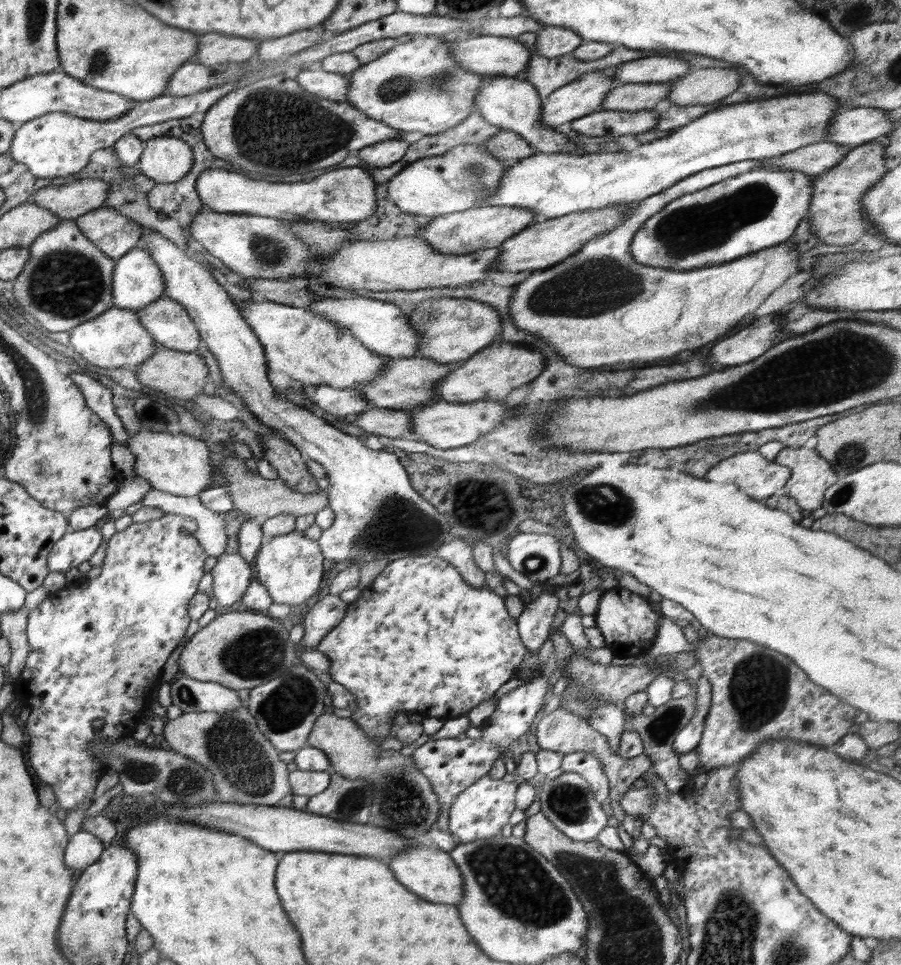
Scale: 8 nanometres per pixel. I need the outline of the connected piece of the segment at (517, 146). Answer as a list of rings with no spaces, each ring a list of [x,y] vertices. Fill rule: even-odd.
[[[508,129],[498,131],[496,135],[482,142],[482,145],[485,146],[486,152],[490,152],[494,158],[502,161],[512,160],[512,158],[521,161],[534,155],[529,142]]]

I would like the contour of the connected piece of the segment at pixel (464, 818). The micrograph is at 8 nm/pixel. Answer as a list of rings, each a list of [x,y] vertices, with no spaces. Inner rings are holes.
[[[489,775],[478,778],[465,791],[458,794],[450,807],[448,832],[451,832],[460,843],[472,842],[483,838],[494,837],[508,824],[512,811],[516,809],[515,798],[519,783],[504,782]]]

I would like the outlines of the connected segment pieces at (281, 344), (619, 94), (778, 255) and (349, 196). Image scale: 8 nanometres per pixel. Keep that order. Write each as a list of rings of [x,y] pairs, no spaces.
[[[253,297],[242,303],[239,310],[246,324],[258,336],[268,368],[272,372],[285,372],[306,387],[325,384],[339,389],[356,389],[374,381],[386,363],[384,355],[368,350],[348,330],[336,326],[309,308]]]
[[[668,83],[618,84],[606,93],[601,110],[643,111],[652,110],[657,102],[668,100],[672,86]]]
[[[764,159],[733,162],[729,165],[715,166],[675,182],[670,188],[632,204],[623,221],[616,229],[606,231],[588,241],[578,252],[566,257],[557,265],[534,271],[525,281],[513,287],[508,314],[518,330],[530,332],[542,338],[550,348],[562,356],[566,364],[580,368],[608,367],[610,364],[624,364],[632,360],[656,360],[668,358],[682,350],[692,350],[708,344],[731,330],[743,316],[754,312],[771,292],[782,286],[793,274],[804,272],[804,262],[795,246],[786,240],[772,248],[737,258],[724,264],[709,265],[701,269],[686,271],[654,268],[634,262],[630,254],[630,243],[634,233],[642,228],[656,212],[674,199],[705,189],[726,178],[760,169]]]
[[[345,166],[310,180],[294,184],[274,184],[250,180],[228,169],[206,169],[196,179],[196,190],[204,206],[222,214],[248,214],[288,221],[326,221],[330,224],[354,224],[367,220],[375,211],[376,182],[365,167]]]

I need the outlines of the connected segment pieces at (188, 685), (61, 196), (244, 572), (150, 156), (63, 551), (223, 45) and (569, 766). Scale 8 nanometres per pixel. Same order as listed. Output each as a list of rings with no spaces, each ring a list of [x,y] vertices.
[[[183,676],[171,683],[172,704],[184,713],[230,712],[243,705],[238,691],[216,681],[202,682]]]
[[[77,178],[74,182],[64,185],[46,185],[40,187],[36,193],[24,197],[30,203],[38,204],[38,206],[45,207],[45,210],[52,211],[61,221],[72,220],[75,221],[84,214],[90,213],[92,210],[100,209],[105,206],[106,198],[110,184],[98,179],[80,179]]]
[[[223,553],[210,573],[214,575],[212,595],[219,605],[232,606],[242,599],[250,582],[253,581],[252,569],[238,553]]]
[[[158,136],[144,143],[141,172],[156,183],[179,181],[194,165],[192,148],[181,138]]]
[[[95,526],[66,534],[53,546],[48,559],[49,570],[66,573],[70,568],[76,568],[80,562],[86,562],[100,544],[102,536]]]
[[[204,34],[198,36],[196,53],[189,62],[200,62],[203,66],[213,66],[222,62],[245,62],[254,57],[260,40],[234,38],[224,34]]]
[[[571,752],[563,755],[560,769],[564,771],[574,771],[581,774],[584,780],[588,781],[591,790],[594,792],[594,800],[598,804],[608,800],[609,784],[608,776],[602,770],[600,760],[593,753],[585,754],[585,752]]]

